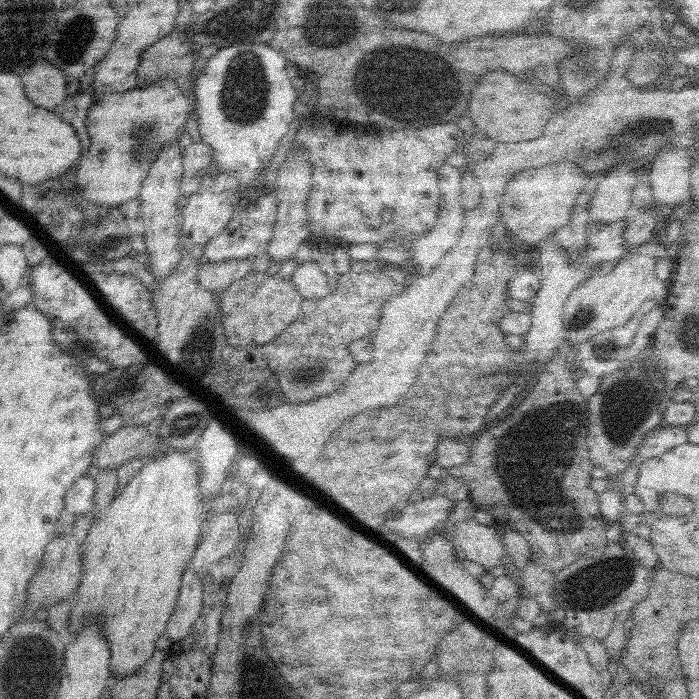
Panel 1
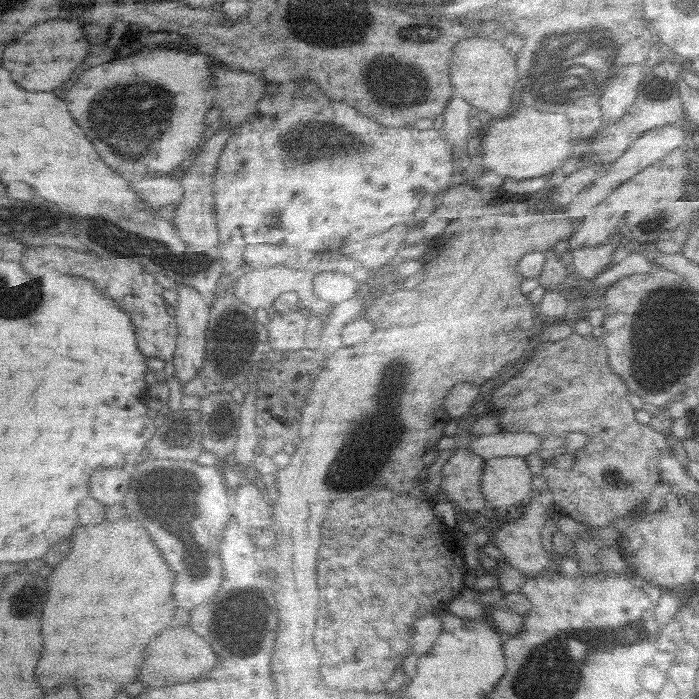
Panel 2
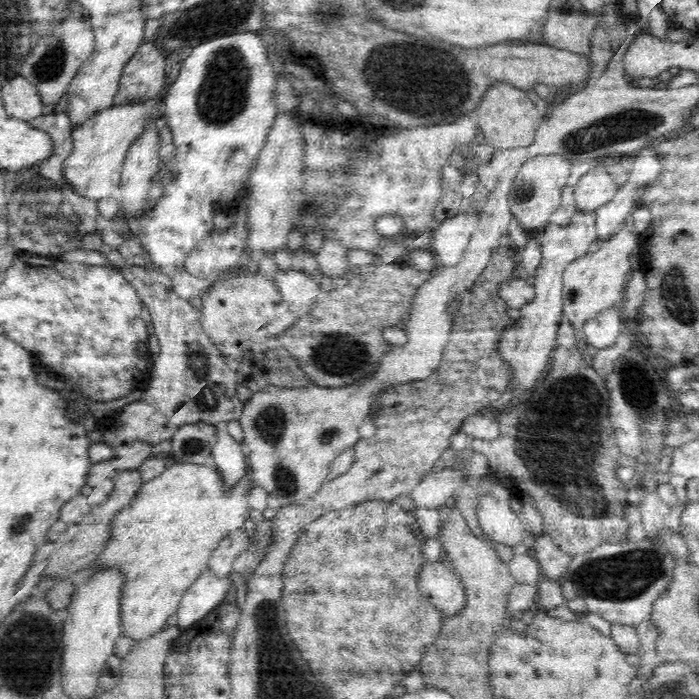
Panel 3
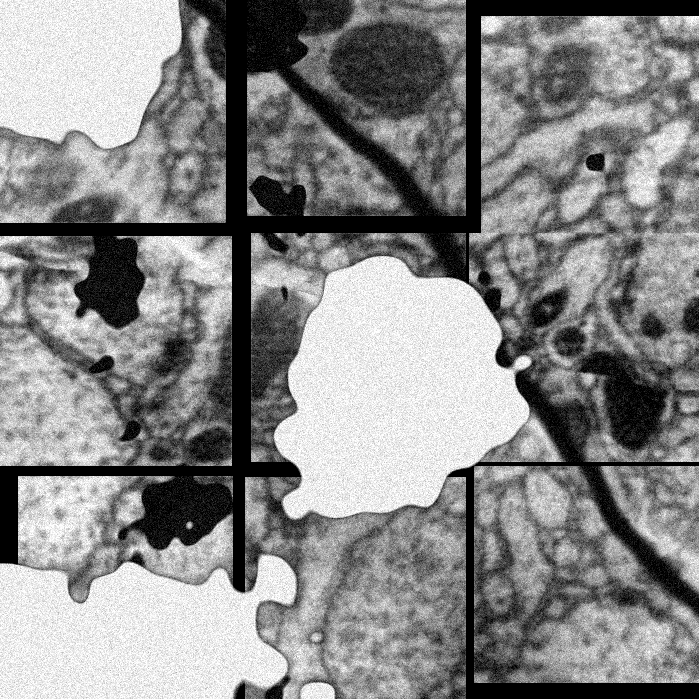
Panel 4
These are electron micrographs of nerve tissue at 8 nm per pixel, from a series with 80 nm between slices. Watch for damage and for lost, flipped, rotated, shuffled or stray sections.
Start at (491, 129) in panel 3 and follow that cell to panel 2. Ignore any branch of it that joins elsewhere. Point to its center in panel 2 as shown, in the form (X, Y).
(482, 71)

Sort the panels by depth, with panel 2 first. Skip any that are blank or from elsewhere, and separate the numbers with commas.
2, 4, 1, 3

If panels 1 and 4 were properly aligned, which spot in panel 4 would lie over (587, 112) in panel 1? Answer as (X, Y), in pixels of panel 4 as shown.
(559, 123)

